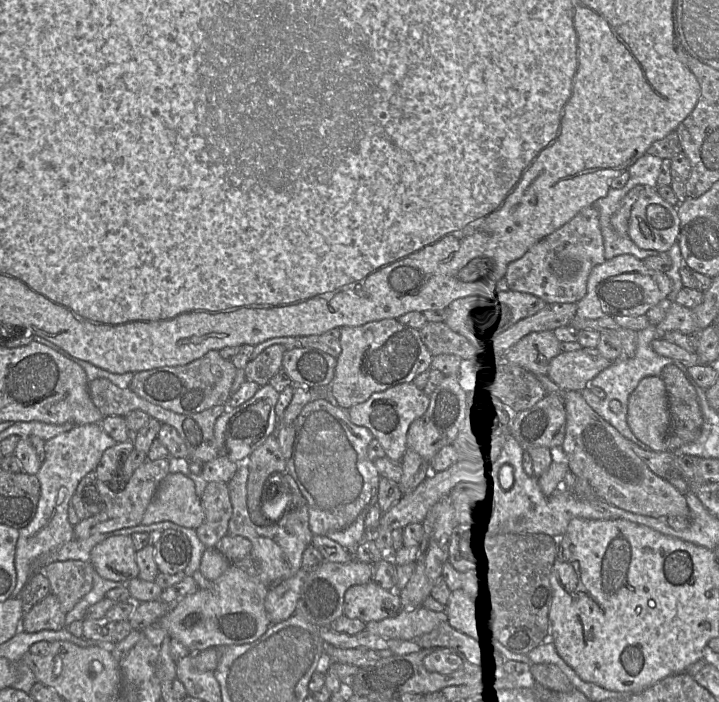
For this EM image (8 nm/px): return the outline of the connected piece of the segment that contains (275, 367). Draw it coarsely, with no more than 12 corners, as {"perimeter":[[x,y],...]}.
{"perimeter":[[264,349],[243,369],[246,380],[259,386],[282,369],[287,349]]}

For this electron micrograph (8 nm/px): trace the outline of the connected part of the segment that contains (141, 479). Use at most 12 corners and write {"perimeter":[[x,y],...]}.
{"perimeter":[[169,458],[146,460],[121,491],[97,481],[104,510],[80,520],[75,538],[137,526]]}

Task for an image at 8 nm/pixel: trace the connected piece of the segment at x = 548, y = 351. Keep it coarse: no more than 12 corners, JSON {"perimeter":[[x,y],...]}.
{"perimeter":[[553,331],[523,337],[507,363],[534,376],[547,376],[561,353]]}

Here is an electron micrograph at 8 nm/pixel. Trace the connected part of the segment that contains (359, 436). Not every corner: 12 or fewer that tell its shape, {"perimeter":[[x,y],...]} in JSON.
{"perimeter":[[325,398],[294,422],[286,471],[313,535],[363,540],[374,439]]}

